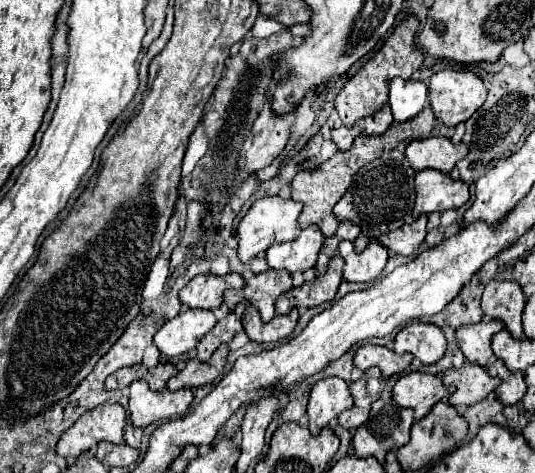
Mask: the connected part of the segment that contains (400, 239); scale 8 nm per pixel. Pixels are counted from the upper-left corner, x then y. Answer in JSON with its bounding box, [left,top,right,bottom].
[378,215,426,255]

